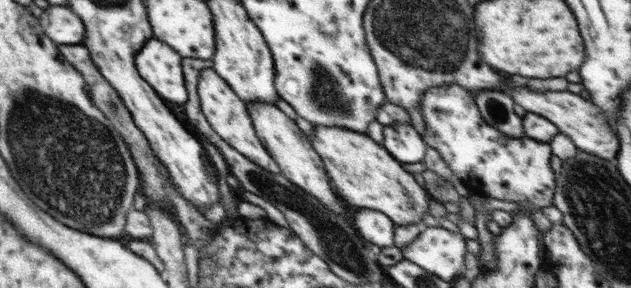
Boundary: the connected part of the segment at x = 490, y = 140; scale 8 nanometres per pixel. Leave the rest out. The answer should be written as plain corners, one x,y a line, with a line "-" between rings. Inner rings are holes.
441,85
435,89
429,89
423,93
420,101
420,110
423,120
425,120
423,141
439,152
443,161
451,168
451,171
469,190
486,193
488,197
503,199
503,201
521,201
521,203
531,203
535,208
549,207
554,203
554,193
556,190
556,178
551,168
551,155
553,155
550,145
541,141
535,141
530,137
523,136
519,139
507,137
503,133
487,125
483,121
473,95
469,95
467,89
461,89
459,85

